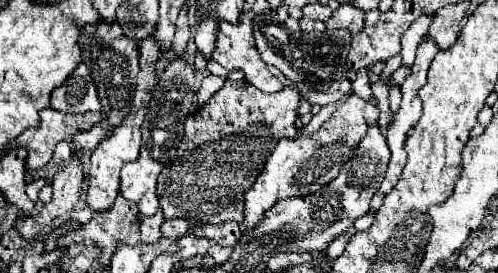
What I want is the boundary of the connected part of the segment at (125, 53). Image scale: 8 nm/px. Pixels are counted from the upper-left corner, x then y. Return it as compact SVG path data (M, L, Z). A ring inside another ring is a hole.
M103 18L97 20L95 24L87 24L81 30L79 48L81 48L81 54L83 54L83 62L91 70L93 82L97 86L99 100L103 104L103 112L107 114L107 117L88 132L77 132L73 136L73 150L93 152L95 144L99 144L99 140L107 136L111 128L121 125L127 112L131 110L135 76L139 72L139 54L137 54L137 42L127 38L117 22L107 22Z

